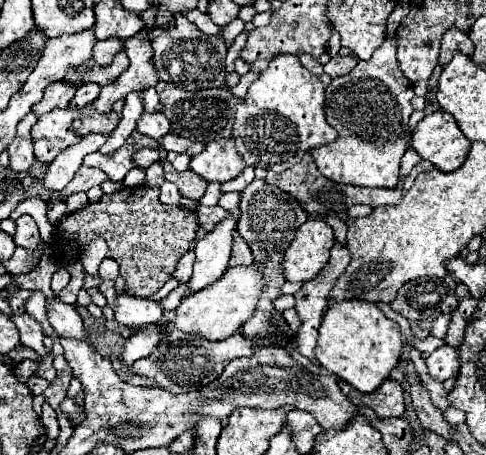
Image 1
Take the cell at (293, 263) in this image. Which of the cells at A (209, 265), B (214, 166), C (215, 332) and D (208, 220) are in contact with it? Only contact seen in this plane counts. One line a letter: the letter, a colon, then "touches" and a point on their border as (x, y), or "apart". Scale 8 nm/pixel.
A: apart
B: apart
C: apart
D: apart

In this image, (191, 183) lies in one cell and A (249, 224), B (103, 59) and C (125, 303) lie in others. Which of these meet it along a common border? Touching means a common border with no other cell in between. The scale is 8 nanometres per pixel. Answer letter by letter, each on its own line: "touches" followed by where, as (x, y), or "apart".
A: apart
B: apart
C: apart

